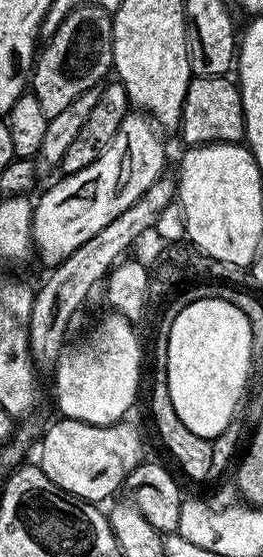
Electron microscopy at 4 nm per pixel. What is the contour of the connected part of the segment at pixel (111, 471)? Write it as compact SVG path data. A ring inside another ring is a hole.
M59 419L42 437L40 468L56 487L91 503L109 502L117 489L126 484L130 472L141 465L142 437L133 424L93 425L92 423Z

